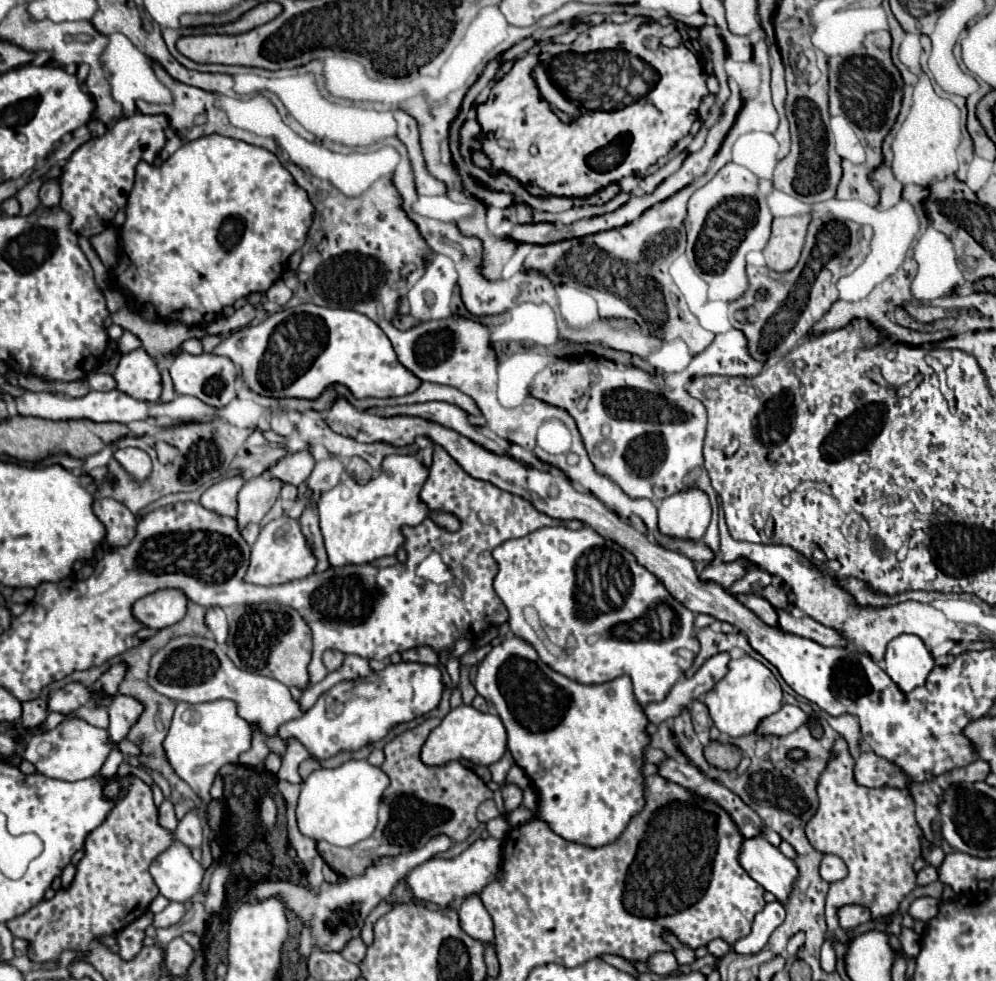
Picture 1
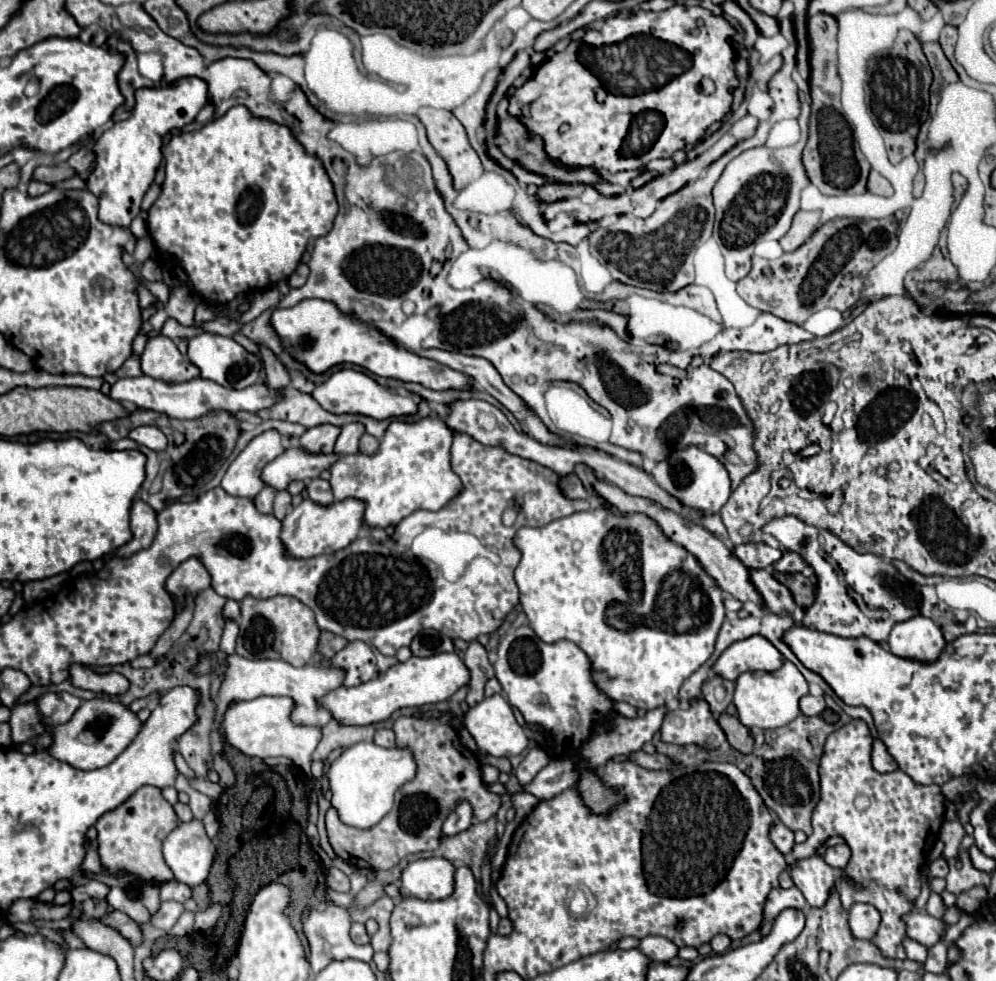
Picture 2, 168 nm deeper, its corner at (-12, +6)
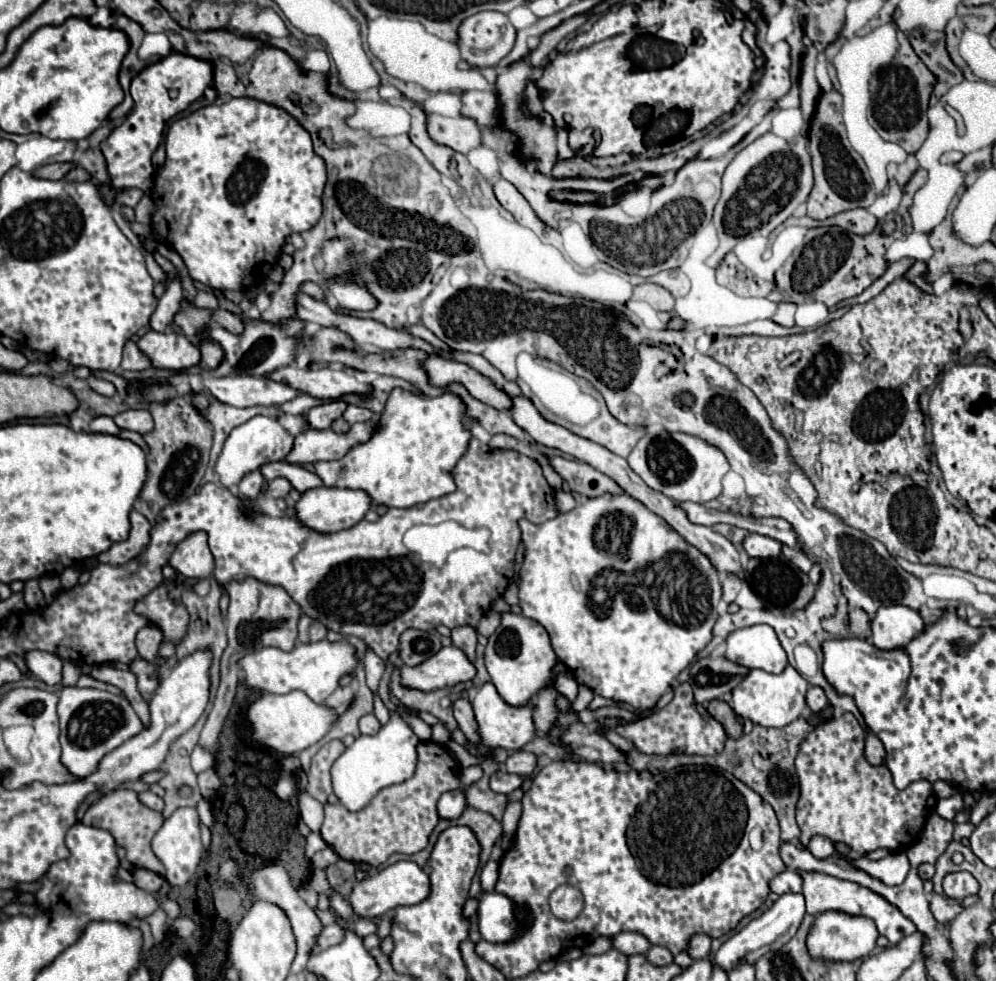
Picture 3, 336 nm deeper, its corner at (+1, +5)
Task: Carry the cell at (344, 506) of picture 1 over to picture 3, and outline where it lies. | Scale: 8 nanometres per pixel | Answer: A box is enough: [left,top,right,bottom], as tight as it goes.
[315,389,471,507]

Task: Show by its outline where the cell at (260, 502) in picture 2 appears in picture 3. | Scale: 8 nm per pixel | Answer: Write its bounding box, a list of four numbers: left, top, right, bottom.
[239,471,265,501]

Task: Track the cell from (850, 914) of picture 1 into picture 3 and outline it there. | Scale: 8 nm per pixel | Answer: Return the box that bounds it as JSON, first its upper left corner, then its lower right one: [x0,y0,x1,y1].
[807,911,879,961]

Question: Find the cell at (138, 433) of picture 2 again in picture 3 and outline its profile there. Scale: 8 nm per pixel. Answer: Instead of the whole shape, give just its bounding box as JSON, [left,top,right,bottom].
[115,411,153,435]

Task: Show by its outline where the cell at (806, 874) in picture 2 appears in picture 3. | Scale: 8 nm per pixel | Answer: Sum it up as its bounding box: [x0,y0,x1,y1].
[797,871,917,945]

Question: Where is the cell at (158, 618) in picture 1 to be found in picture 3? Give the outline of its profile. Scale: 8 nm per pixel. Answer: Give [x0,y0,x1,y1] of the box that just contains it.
[169,533,213,579]

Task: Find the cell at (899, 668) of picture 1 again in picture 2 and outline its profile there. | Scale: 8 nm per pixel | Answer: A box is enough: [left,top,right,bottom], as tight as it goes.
[888,616,946,662]

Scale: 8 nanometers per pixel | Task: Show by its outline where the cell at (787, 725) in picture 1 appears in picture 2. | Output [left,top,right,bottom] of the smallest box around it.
[800,696,826,716]

